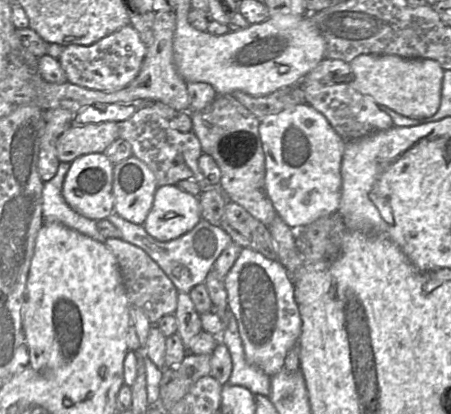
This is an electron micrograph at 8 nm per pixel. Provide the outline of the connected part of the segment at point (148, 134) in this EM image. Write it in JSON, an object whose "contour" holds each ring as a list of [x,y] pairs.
{"contour":[[[141,105],[127,120],[118,123],[119,138],[127,141],[132,148],[132,155],[143,161],[154,173],[158,187],[177,185],[183,180],[196,182],[201,190],[219,188],[210,185],[198,167],[198,159],[202,155],[200,142],[191,131],[181,133],[173,129],[169,122],[156,113],[152,105]]]}

